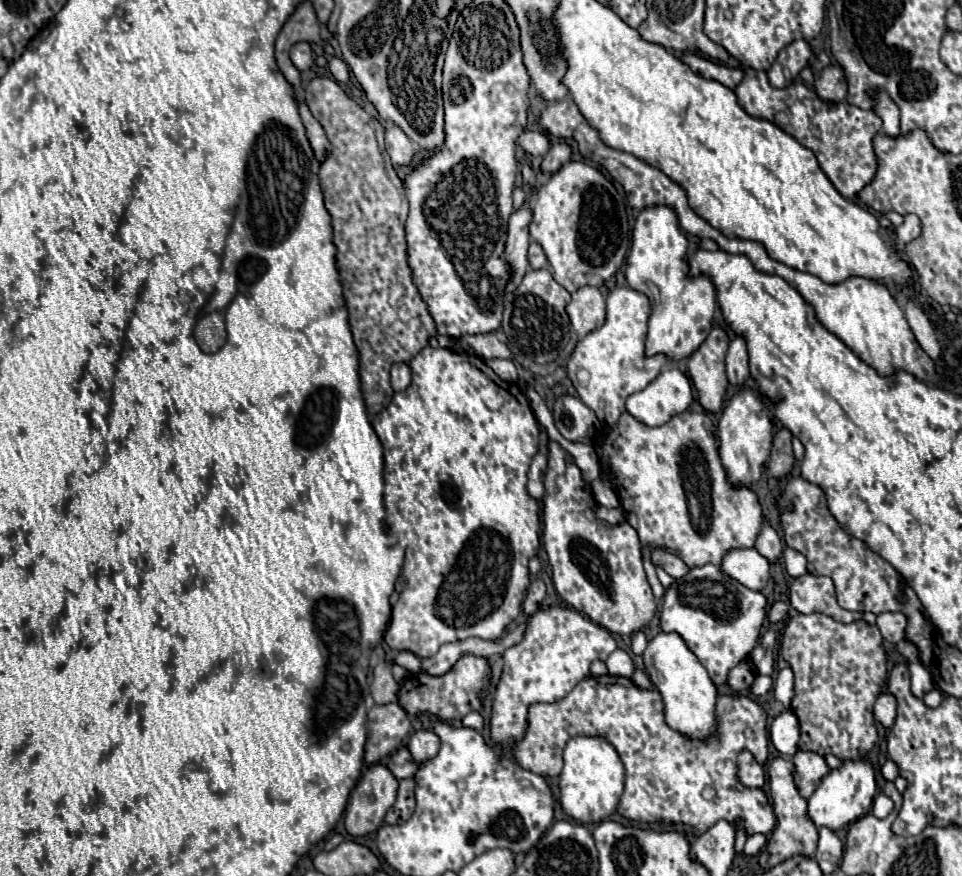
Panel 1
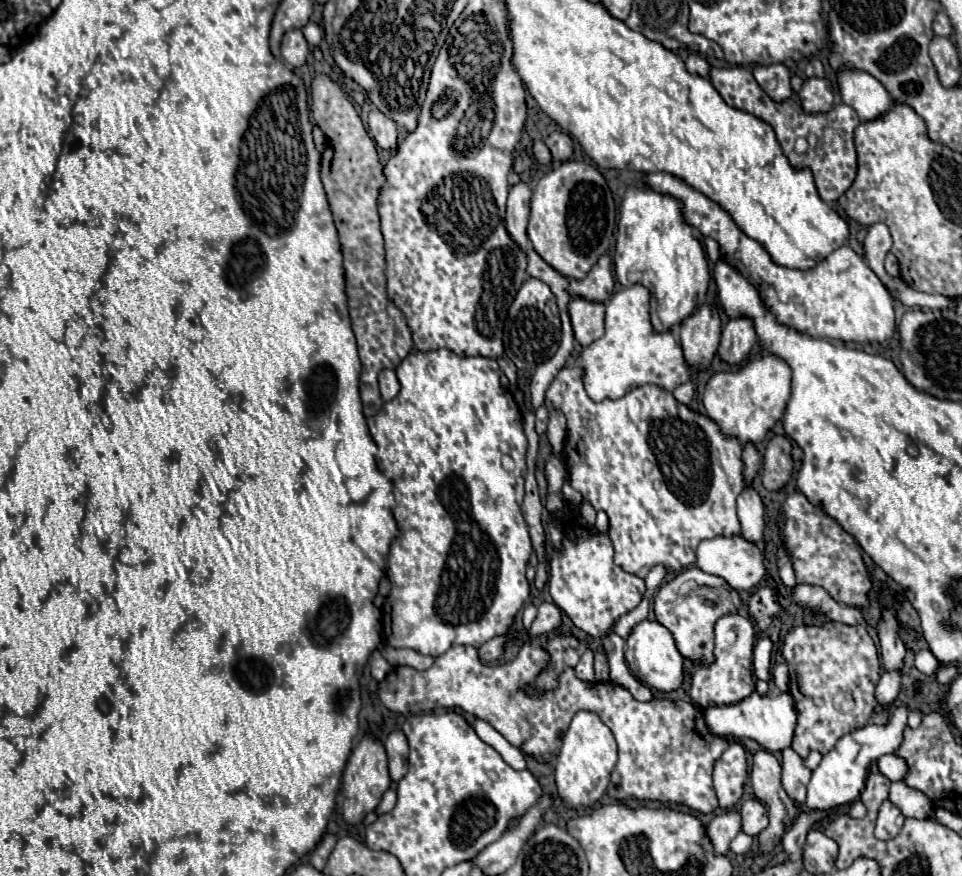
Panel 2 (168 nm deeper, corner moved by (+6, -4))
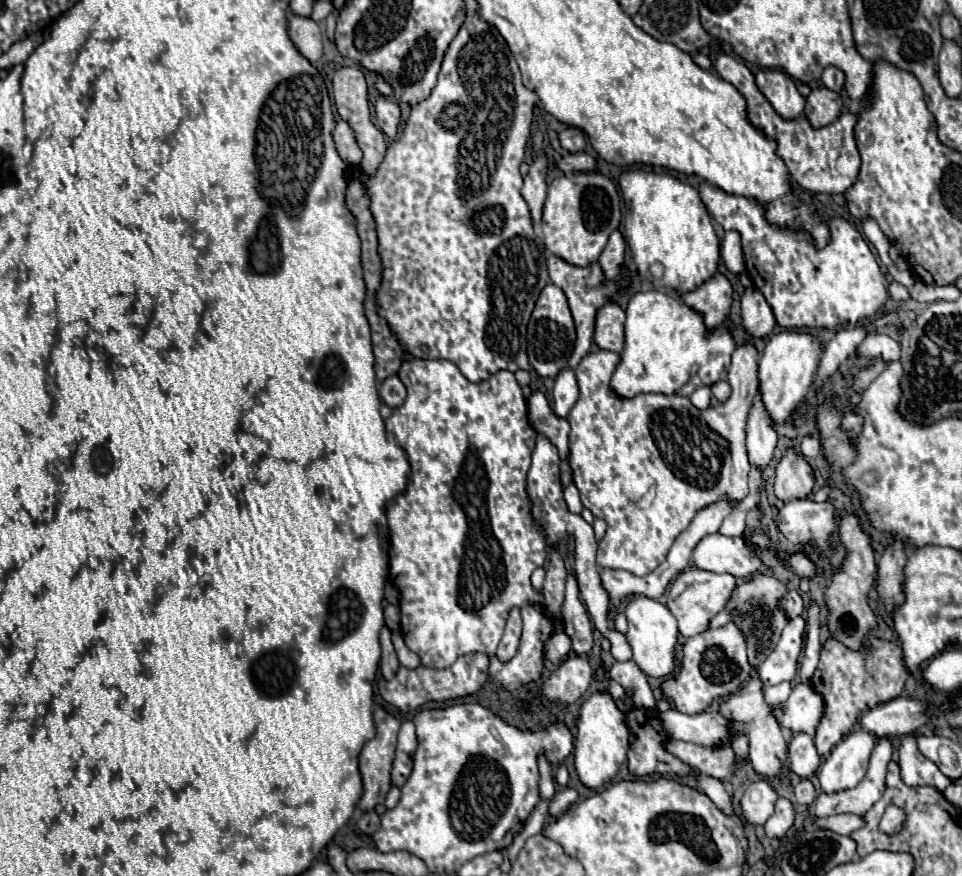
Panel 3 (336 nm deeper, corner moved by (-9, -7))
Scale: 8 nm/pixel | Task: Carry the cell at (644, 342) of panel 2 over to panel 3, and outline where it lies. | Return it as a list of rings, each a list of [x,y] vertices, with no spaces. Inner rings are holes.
[[[639,291],[627,303],[625,347],[611,377],[611,391],[631,399],[641,393],[691,395],[697,385],[713,385],[727,379],[735,343],[729,331],[717,329],[707,337],[699,313],[681,303],[679,297],[661,291]]]

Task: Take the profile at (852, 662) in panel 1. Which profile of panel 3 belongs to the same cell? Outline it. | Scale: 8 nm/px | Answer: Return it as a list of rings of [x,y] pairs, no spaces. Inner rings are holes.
[[[865,635],[859,649],[849,649],[835,637],[829,637],[821,647],[819,667],[811,677],[811,687],[823,697],[825,703],[825,713],[815,733],[815,747],[819,757],[827,757],[831,749],[851,733],[851,727],[863,713],[899,697],[907,677],[909,675],[903,669],[903,653],[897,643]]]

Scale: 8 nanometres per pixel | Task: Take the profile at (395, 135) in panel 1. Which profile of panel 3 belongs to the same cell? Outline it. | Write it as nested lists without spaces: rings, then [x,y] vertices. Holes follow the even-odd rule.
[[[379,97],[377,103],[375,103],[375,115],[377,115],[379,129],[389,139],[395,139],[397,133],[399,133],[399,125],[401,125],[401,109],[399,109],[399,105],[395,101]]]

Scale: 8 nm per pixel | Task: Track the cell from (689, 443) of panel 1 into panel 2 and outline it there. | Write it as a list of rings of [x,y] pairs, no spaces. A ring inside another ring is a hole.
[[[562,368],[554,382],[548,388],[546,400],[550,404],[554,404],[554,408],[558,408],[564,416],[566,416],[566,444],[564,444],[564,458],[566,458],[566,470],[568,470],[568,478],[570,478],[570,486],[574,490],[578,490],[584,498],[584,502],[590,502],[594,506],[596,512],[604,510],[608,514],[610,520],[610,528],[608,528],[608,538],[612,540],[614,546],[614,564],[620,566],[624,572],[636,574],[640,578],[646,578],[648,570],[656,564],[664,564],[668,568],[668,572],[676,572],[680,568],[686,568],[690,564],[694,564],[696,556],[696,546],[706,540],[706,538],[714,538],[714,536],[736,536],[740,534],[740,522],[736,518],[736,496],[744,490],[744,480],[742,480],[742,446],[734,436],[728,436],[724,432],[720,432],[720,426],[706,414],[698,414],[692,412],[688,406],[676,402],[676,398],[672,396],[672,392],[660,388],[660,386],[640,386],[632,392],[628,392],[624,398],[620,400],[602,400],[602,402],[592,402],[584,390],[582,384],[582,368]]]

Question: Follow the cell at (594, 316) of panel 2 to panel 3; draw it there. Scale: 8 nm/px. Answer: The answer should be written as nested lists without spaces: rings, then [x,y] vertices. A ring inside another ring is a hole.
[[[607,303],[597,311],[595,319],[595,343],[601,349],[621,353],[623,351],[623,321],[625,311],[617,303]]]

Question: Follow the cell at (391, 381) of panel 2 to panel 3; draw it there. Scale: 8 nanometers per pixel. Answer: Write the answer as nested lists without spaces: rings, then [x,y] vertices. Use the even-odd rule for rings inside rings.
[[[391,375],[381,383],[381,397],[389,407],[395,409],[395,407],[403,405],[403,401],[407,397],[407,389],[397,375]]]

